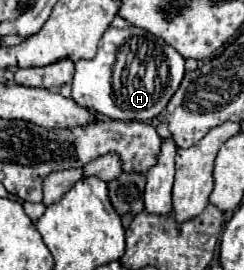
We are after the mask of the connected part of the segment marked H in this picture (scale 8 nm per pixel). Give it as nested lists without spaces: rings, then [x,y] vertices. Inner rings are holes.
[[[110,26],[98,44],[98,54],[90,60],[82,58],[76,62],[72,100],[106,118],[150,122],[168,106],[170,98],[174,96],[174,92],[182,82],[182,76],[184,76],[184,58],[162,38],[156,38],[154,34],[136,26],[126,26],[126,28]],[[126,42],[142,42],[140,74],[136,78],[132,74],[124,74],[120,76],[120,82],[116,82],[114,66],[116,66],[116,58],[120,56],[118,50]]]

